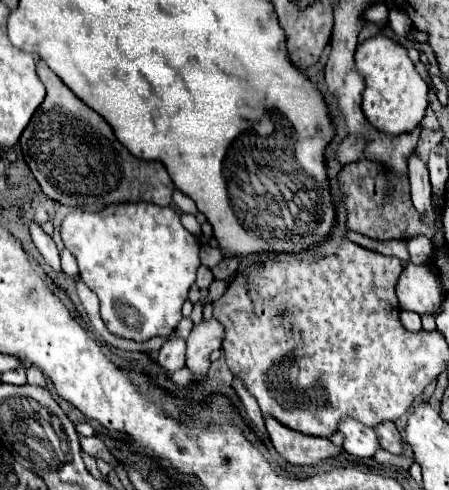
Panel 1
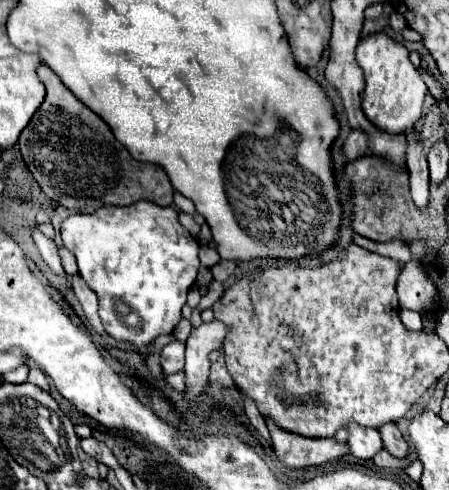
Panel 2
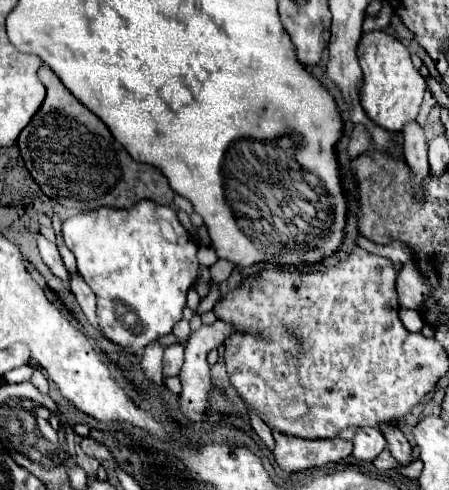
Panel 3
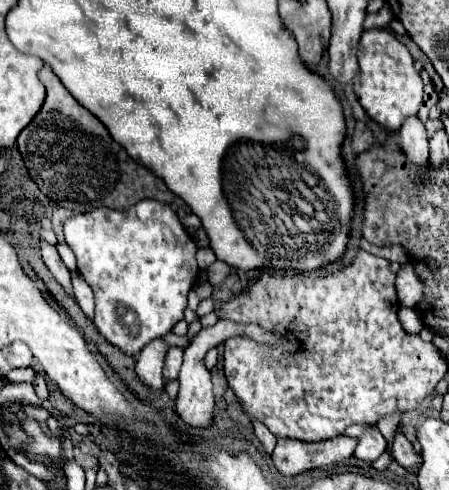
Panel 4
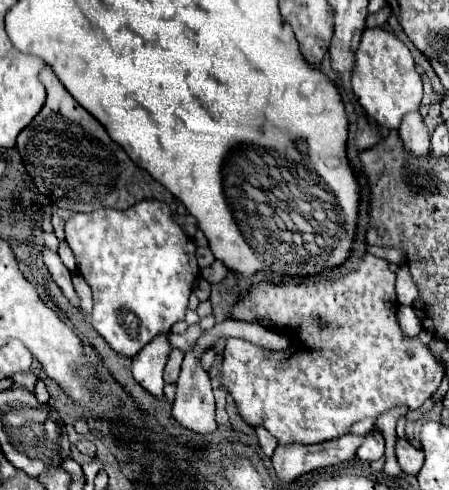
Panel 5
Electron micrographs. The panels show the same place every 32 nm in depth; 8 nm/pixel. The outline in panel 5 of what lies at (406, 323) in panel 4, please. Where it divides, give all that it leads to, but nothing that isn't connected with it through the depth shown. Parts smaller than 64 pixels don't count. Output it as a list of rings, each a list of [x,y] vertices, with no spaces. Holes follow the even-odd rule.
[[[400,306],[398,312],[396,312],[396,318],[398,318],[398,324],[400,324],[400,328],[404,330],[406,336],[418,336],[420,334],[422,324],[420,324],[418,316],[414,314],[414,308]]]

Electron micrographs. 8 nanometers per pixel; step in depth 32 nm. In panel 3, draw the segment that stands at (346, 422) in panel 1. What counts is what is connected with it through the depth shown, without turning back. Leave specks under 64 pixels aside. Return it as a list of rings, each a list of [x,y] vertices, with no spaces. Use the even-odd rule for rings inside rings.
[[[356,428],[352,442],[354,442],[352,454],[358,460],[374,460],[386,446],[380,428]]]

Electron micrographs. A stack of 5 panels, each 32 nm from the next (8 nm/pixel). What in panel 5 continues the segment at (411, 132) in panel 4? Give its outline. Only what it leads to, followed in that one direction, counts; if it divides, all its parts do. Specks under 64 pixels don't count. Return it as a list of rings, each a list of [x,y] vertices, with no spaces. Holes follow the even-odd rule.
[[[410,112],[404,116],[400,128],[400,140],[404,144],[404,148],[416,156],[416,158],[426,158],[428,156],[428,148],[430,148],[430,136],[426,130],[424,120],[420,118],[418,112]]]

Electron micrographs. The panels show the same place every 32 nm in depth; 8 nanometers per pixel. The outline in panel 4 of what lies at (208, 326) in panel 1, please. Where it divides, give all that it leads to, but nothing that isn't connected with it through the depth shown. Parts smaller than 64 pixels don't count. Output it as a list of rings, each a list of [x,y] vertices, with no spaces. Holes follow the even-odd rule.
[[[218,320],[214,326],[210,328],[202,328],[192,340],[190,344],[186,346],[184,350],[184,364],[180,368],[180,376],[178,376],[178,382],[180,382],[180,392],[178,392],[178,398],[176,398],[176,412],[180,414],[180,418],[190,424],[190,426],[198,426],[198,428],[204,428],[210,424],[212,420],[212,408],[214,408],[214,394],[212,394],[212,380],[210,380],[210,370],[206,368],[204,364],[204,356],[210,348],[216,348],[220,342],[232,338],[232,336],[238,336],[242,332],[242,328],[236,324],[236,322],[230,322],[230,320]]]

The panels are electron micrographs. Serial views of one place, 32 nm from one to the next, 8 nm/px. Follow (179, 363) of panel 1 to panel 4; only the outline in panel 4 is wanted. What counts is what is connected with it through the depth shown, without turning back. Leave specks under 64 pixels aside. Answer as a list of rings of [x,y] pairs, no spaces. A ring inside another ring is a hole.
[[[170,346],[166,352],[166,360],[164,360],[164,378],[172,380],[178,378],[180,366],[182,366],[182,356],[184,356],[184,348],[180,346]]]

